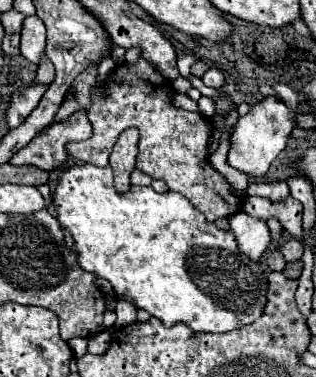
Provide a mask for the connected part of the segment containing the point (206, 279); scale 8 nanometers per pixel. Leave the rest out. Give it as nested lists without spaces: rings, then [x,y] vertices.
[[[73,164],[61,170],[61,176],[57,180],[57,188],[53,190],[53,202],[51,202],[53,210],[55,210],[55,218],[59,220],[61,228],[71,232],[73,240],[75,240],[75,250],[77,250],[77,262],[83,270],[93,272],[99,278],[105,278],[113,284],[117,298],[123,300],[133,300],[137,308],[147,310],[151,316],[159,318],[165,326],[171,326],[175,322],[187,322],[195,332],[229,332],[235,330],[235,326],[245,326],[255,322],[255,318],[259,318],[261,310],[263,310],[263,302],[265,302],[265,292],[267,292],[267,278],[263,274],[263,266],[251,262],[247,256],[239,254],[237,244],[235,244],[235,236],[231,232],[223,232],[219,230],[215,224],[207,224],[207,220],[203,218],[203,214],[199,214],[191,202],[181,196],[179,192],[165,192],[165,194],[157,194],[151,186],[131,186],[129,192],[119,194],[113,188],[113,180],[111,180],[111,168],[97,168],[91,164]]]

